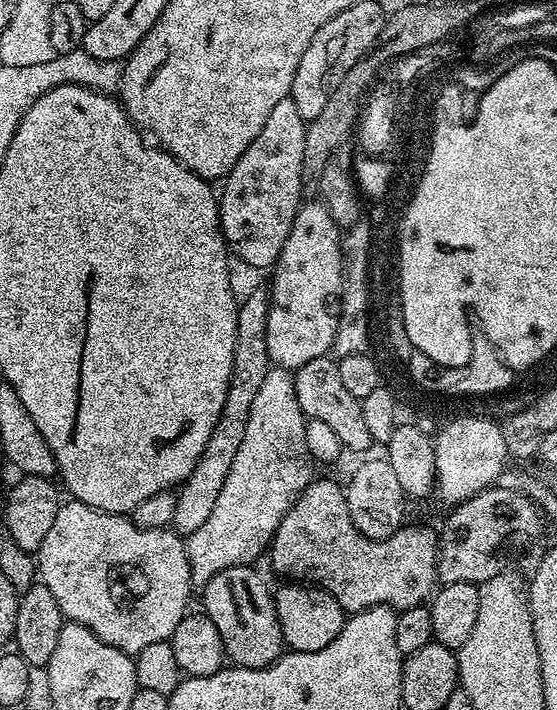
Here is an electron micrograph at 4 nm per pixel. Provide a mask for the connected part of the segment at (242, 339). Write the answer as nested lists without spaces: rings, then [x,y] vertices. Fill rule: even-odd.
[[[256,288],[248,297],[238,304],[238,334],[234,346],[234,366],[230,386],[226,390],[226,406],[222,406],[222,414],[214,426],[214,434],[210,434],[210,442],[206,442],[206,450],[202,458],[194,466],[194,470],[183,484],[179,485],[176,497],[176,510],[172,524],[175,531],[187,537],[198,526],[206,523],[214,505],[218,502],[218,493],[226,486],[226,474],[230,474],[230,465],[238,454],[238,446],[242,446],[242,438],[246,434],[246,422],[250,422],[250,406],[254,406],[254,398],[262,386],[269,368],[273,367],[270,350],[266,348],[266,324],[272,309],[272,297],[267,291]]]

